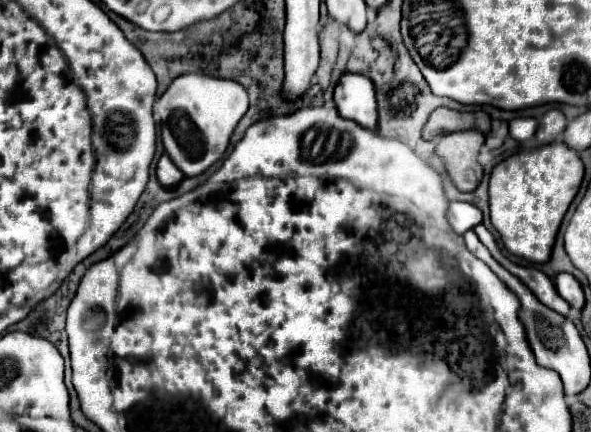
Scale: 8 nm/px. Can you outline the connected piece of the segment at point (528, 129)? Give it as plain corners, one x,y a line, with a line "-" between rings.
518,117
510,121
510,137
516,141
526,141
530,137
534,137
536,133
536,119
532,117

